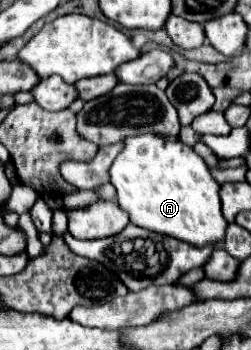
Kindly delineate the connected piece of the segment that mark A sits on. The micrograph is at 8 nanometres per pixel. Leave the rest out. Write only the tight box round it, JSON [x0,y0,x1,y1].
[110,133,228,247]

